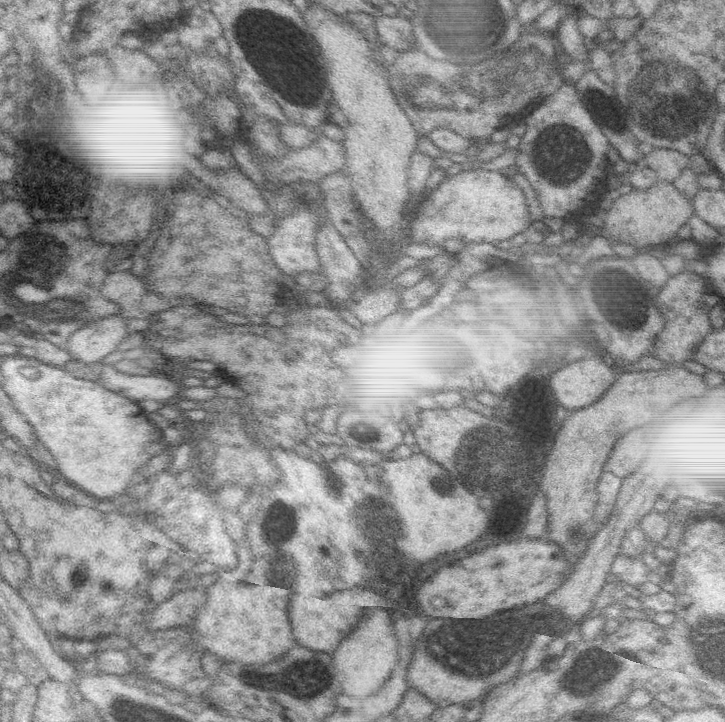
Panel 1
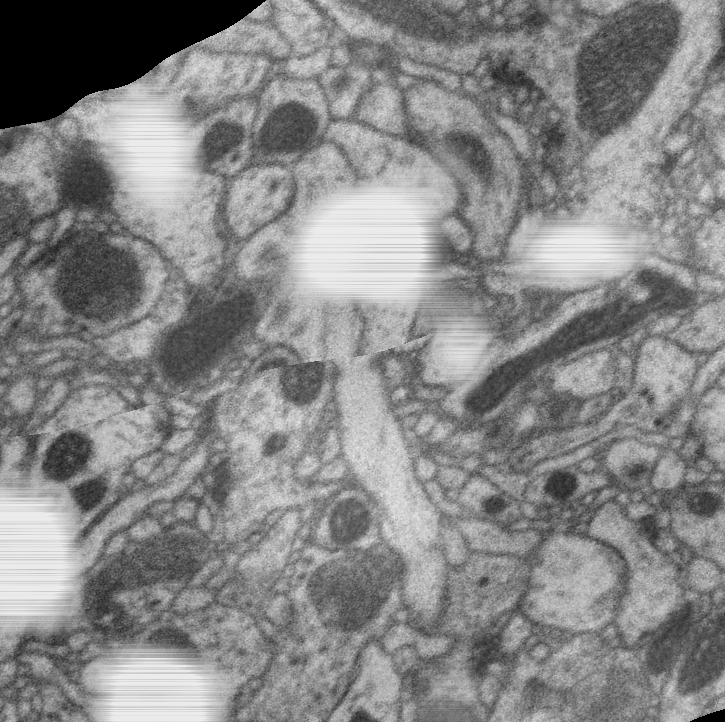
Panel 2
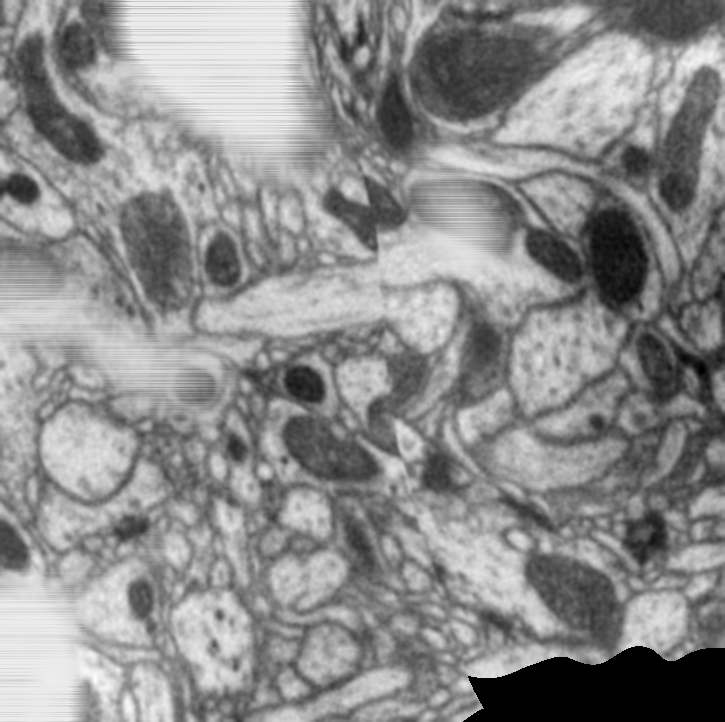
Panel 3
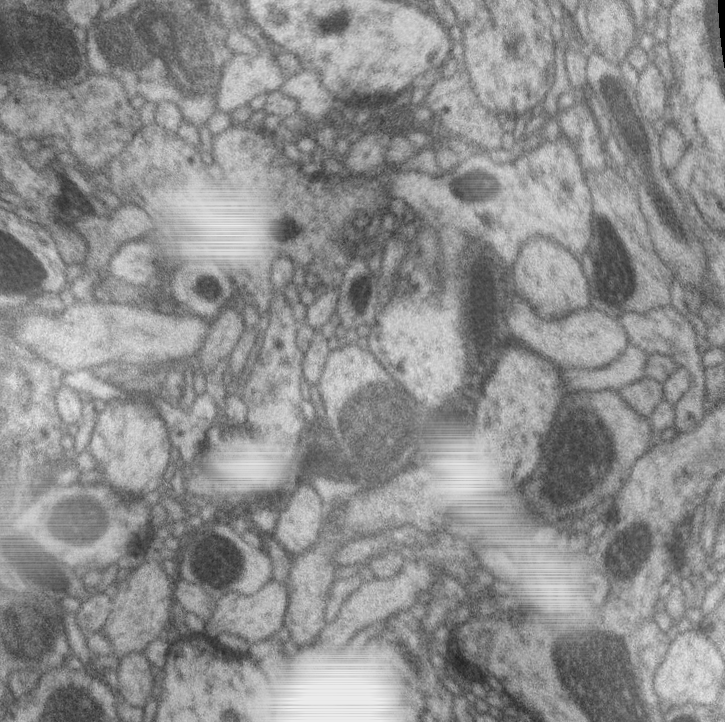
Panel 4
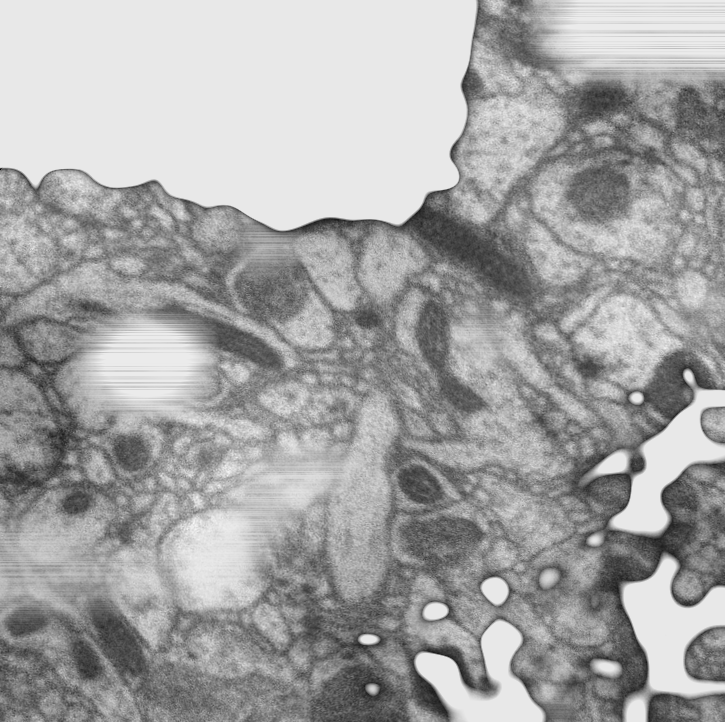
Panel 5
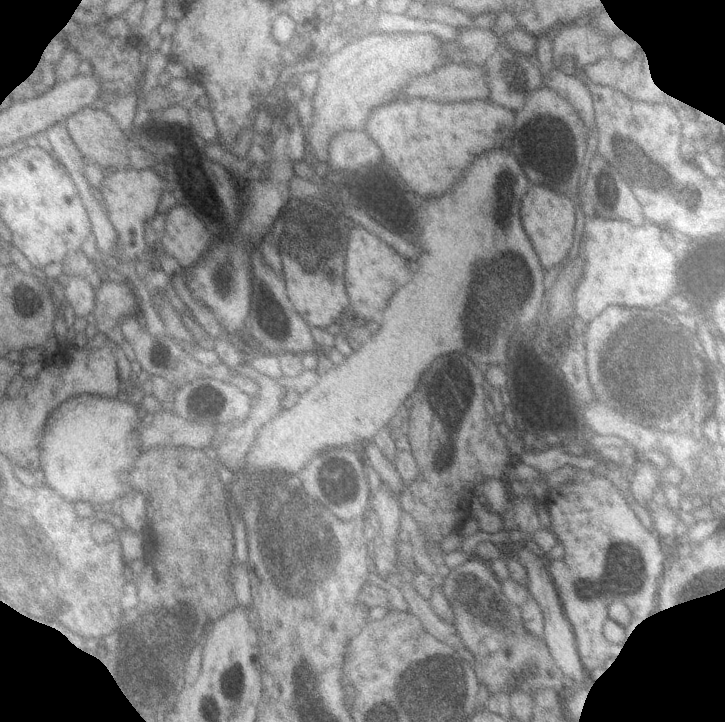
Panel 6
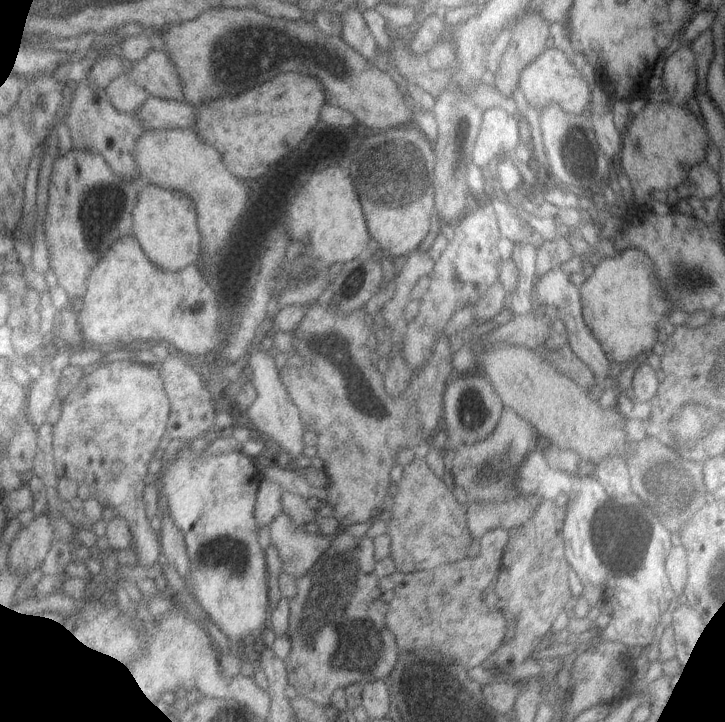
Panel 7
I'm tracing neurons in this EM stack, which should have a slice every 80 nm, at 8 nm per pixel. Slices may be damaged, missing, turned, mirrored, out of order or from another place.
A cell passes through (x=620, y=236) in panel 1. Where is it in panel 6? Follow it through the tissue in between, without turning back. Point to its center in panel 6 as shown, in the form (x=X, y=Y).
(x=3, y=308)

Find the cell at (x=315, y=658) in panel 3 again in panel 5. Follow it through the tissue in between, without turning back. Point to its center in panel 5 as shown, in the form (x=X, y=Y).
(x=49, y=341)

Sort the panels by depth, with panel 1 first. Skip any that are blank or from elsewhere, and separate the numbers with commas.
1, 4, 7, 5, 2, 6, 3

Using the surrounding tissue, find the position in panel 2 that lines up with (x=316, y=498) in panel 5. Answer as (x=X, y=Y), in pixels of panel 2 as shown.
(x=454, y=532)

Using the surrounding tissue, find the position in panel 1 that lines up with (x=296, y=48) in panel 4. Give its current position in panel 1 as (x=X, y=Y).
(x=66, y=379)

